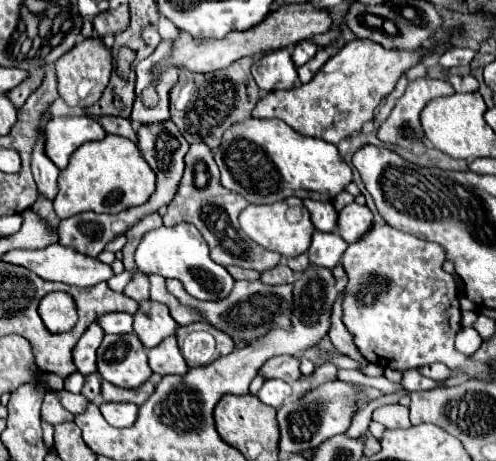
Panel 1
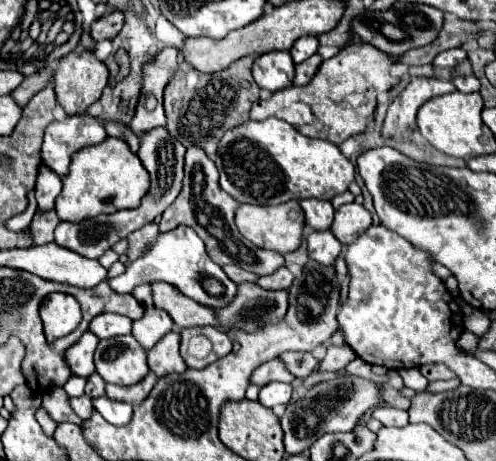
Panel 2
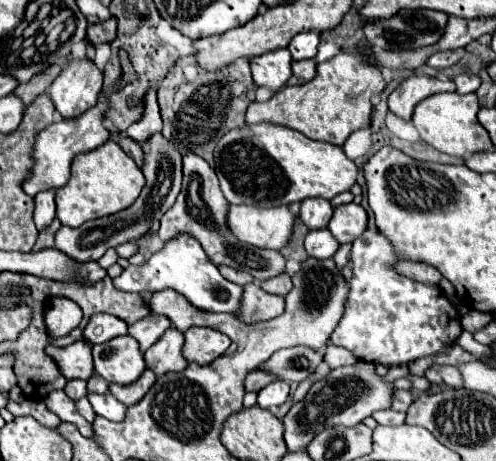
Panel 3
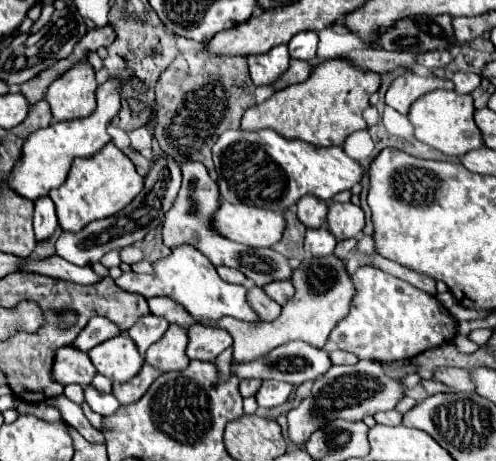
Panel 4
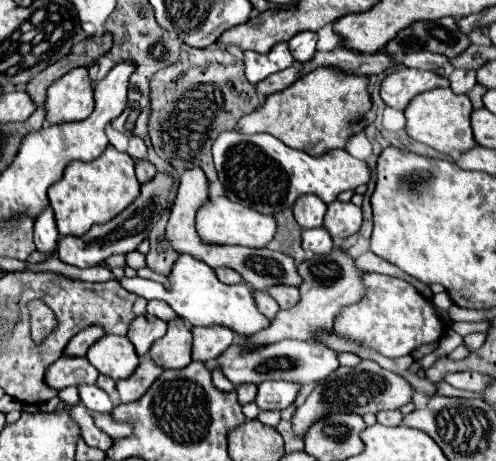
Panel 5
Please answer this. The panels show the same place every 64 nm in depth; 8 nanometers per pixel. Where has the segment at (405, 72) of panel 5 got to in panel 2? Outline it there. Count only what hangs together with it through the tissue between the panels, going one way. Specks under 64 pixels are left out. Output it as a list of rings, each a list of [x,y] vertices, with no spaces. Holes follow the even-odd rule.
[[[412,78],[400,96],[388,108],[388,116],[382,126],[382,138],[404,138],[406,132],[416,128],[416,114],[424,102],[434,96],[454,92],[450,80],[438,78]]]

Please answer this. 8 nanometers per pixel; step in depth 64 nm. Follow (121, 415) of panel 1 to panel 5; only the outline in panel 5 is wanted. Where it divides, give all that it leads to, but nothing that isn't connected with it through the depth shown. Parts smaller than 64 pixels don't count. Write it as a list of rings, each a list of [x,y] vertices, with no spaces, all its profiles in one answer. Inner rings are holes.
[[[80,384],[78,386],[80,390],[80,400],[82,404],[92,410],[92,412],[104,412],[104,414],[110,414],[112,408],[114,408],[114,402],[110,400],[110,396],[100,390],[98,386],[86,386],[86,384]]]

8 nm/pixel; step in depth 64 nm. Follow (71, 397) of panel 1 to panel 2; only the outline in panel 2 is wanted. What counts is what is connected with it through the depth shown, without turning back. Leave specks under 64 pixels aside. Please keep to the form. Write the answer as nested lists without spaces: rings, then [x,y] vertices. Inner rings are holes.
[[[92,374],[88,380],[86,380],[86,394],[94,400],[94,398],[100,398],[104,396],[104,386],[106,382],[98,376],[98,374]],[[88,396],[70,398],[70,406],[72,406],[72,410],[74,410],[82,420],[86,420],[86,418],[90,416],[90,412],[92,412],[92,400],[90,400]]]

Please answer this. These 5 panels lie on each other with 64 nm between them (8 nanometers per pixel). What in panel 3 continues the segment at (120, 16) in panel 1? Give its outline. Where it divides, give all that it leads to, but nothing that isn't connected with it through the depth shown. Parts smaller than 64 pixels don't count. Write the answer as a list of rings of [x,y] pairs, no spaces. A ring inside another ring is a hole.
[[[108,18],[104,22],[98,22],[98,24],[92,24],[88,26],[86,30],[86,38],[90,44],[102,44],[102,42],[112,42],[116,38],[116,28],[118,28],[118,22],[116,18]]]

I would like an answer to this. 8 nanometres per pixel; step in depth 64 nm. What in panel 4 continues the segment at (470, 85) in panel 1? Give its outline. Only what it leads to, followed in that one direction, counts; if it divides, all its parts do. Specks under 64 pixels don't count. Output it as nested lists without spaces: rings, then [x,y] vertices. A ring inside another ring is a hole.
[[[456,72],[456,74],[452,74],[452,82],[456,84],[456,92],[458,94],[470,94],[480,86],[480,76],[478,74]]]

